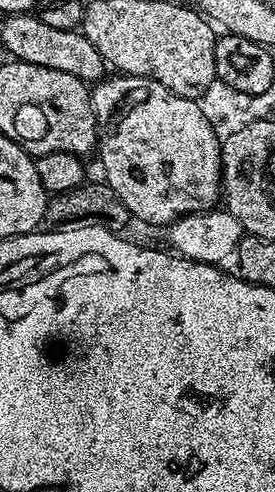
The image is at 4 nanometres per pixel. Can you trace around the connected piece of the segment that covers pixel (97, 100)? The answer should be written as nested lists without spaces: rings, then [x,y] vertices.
[[[113,74],[113,77],[111,76],[94,83],[91,88],[93,111],[97,113],[98,117],[105,118],[108,112],[121,112],[118,114],[117,120],[111,121],[106,128],[104,125],[103,135],[99,140],[101,168],[105,171],[105,176],[103,176],[104,183],[109,184],[111,190],[115,190],[115,194],[119,194],[123,206],[127,206],[130,217],[134,221],[142,220],[145,224],[163,224],[163,226],[169,226],[181,216],[193,215],[196,212],[207,212],[209,209],[212,209],[218,203],[219,197],[223,192],[221,187],[221,140],[210,122],[207,122],[207,118],[203,116],[203,111],[200,109],[198,101],[183,98],[179,94],[167,90],[167,86],[163,86],[146,76],[127,76],[124,74]]]

